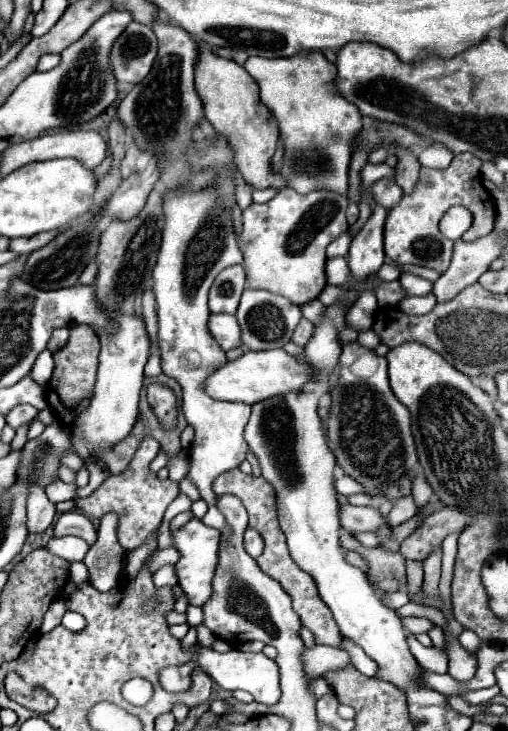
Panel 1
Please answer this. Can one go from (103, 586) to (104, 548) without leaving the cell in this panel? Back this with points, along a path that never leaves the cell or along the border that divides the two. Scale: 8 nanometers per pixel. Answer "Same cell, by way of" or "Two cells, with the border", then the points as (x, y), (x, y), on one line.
Same cell, by way of (112, 566)

